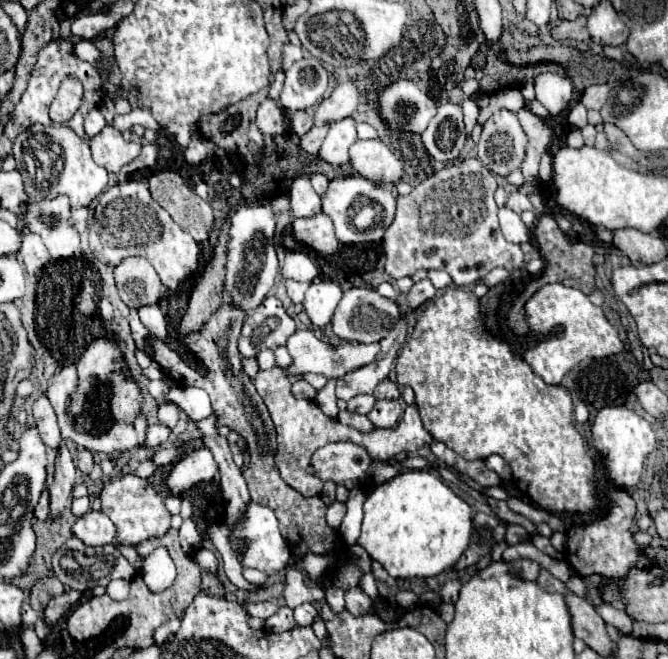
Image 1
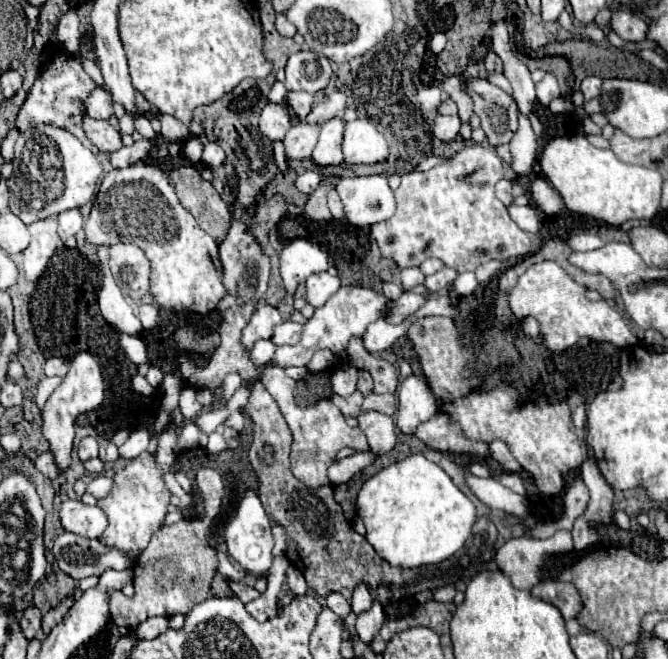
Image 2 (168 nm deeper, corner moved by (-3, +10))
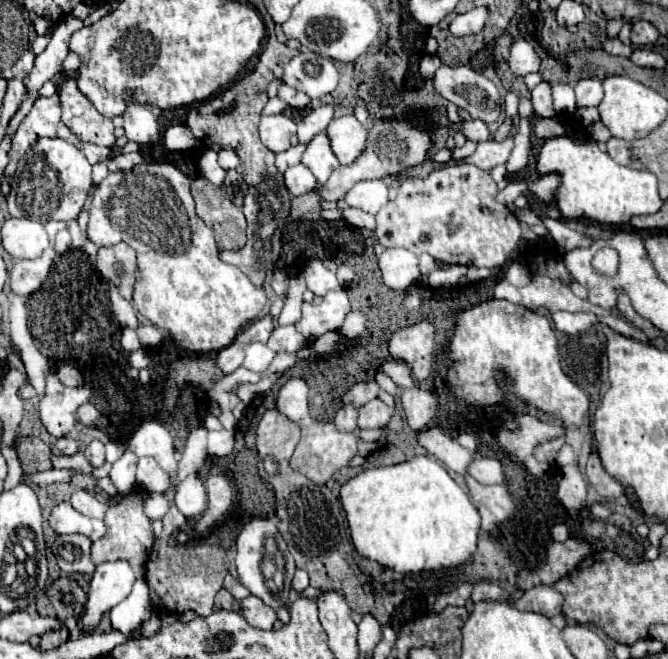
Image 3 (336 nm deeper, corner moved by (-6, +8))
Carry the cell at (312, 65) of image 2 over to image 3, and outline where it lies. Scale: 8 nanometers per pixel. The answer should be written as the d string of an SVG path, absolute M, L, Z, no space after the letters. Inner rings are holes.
M305 51L293 57L285 65L283 81L311 99L321 99L335 91L337 87L337 69L329 57L321 57L317 53Z

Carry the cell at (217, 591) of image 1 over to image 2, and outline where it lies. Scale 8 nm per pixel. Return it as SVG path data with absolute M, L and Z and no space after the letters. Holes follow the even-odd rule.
M216 573L212 579L212 595L218 595L218 597L230 597L232 595L228 579L222 577L220 573Z

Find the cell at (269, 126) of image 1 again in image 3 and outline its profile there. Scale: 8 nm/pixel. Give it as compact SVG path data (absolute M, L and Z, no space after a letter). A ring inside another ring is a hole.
M267 115L261 117L259 125L259 137L265 143L267 149L273 153L287 151L289 147L297 145L297 135L295 135L295 121L287 115Z

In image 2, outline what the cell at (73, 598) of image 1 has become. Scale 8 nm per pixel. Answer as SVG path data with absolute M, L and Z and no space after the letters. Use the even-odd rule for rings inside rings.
M70 595L70 597L66 597L58 607L50 609L50 611L42 617L42 631L44 631L46 635L50 633L50 629L52 629L54 625L58 625L58 623L64 619L64 615L66 615L66 611L72 607L72 603L74 603L74 597Z

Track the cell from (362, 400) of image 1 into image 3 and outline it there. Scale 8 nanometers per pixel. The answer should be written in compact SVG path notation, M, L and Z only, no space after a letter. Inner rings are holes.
M345 405L337 411L333 423L337 425L339 431L343 433L349 433L349 431L355 431L357 429L357 409L353 405Z

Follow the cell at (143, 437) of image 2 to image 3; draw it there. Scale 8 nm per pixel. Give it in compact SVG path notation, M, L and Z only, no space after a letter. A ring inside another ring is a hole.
M125 451L121 455L121 459L113 463L113 467L109 471L109 479L121 495L127 495L133 489L133 485L135 485L135 467L137 467L137 457L131 451Z

